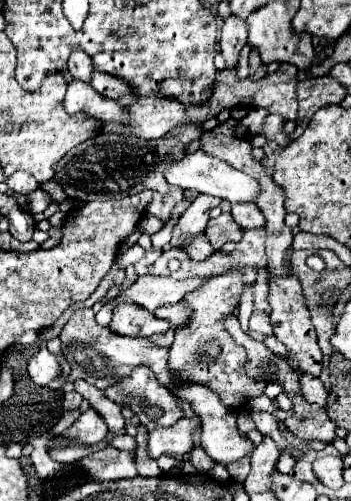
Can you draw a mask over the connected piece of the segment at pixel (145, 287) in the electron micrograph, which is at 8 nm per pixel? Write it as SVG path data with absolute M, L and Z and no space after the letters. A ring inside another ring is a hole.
M140 275L136 283L122 295L116 297L116 303L136 303L154 311L158 307L176 305L184 293L198 289L202 283L212 277L190 277L190 279L172 279L172 277L156 277L156 275Z

